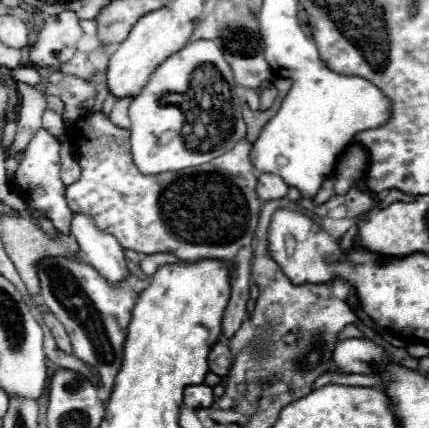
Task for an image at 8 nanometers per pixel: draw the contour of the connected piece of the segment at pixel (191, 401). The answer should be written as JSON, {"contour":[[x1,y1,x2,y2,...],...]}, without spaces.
{"contour":[[204,383,200,385,190,385,184,391,184,405,190,409,202,409,202,407,212,407,214,403,214,395,212,389]]}

